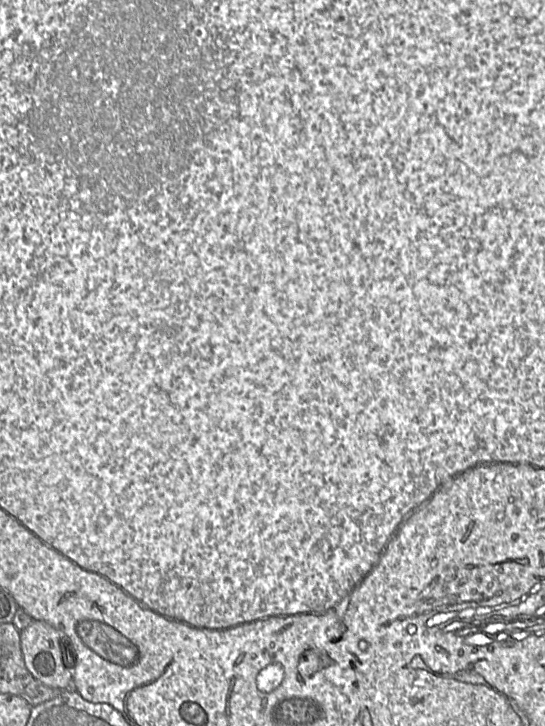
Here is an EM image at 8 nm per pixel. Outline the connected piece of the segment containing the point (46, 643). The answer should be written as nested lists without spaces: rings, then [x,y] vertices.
[[[34,620],[20,634],[21,650],[27,669],[38,681],[56,689],[72,688],[76,659],[72,651],[71,655],[68,655],[64,641],[64,637],[56,628],[40,620]]]

